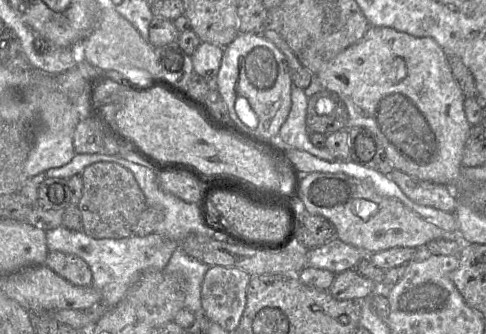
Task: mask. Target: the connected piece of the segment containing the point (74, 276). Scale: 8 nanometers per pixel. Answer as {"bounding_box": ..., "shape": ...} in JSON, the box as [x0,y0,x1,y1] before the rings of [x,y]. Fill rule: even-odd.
{"bounding_box":[44,251,92,287],"shape":[[[51,251],[44,265],[73,285],[81,287],[92,285],[89,266],[74,254]]]}

